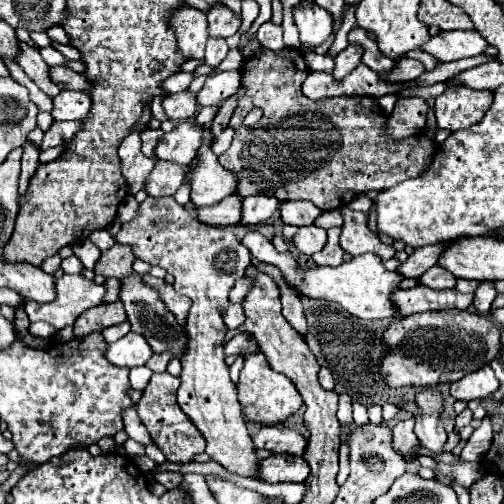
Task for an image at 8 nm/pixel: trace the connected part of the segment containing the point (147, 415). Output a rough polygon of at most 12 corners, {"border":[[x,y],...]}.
{"border":[[154,373],[136,405],[172,463],[204,451],[176,405],[180,377]]}

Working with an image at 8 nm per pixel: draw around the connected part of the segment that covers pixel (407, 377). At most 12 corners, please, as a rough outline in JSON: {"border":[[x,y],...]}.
{"border":[[426,311],[382,333],[388,387],[454,383],[498,355],[500,329]]}

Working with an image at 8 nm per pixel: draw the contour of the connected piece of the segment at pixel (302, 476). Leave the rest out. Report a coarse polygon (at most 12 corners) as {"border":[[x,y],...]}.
{"border":[[270,455],[260,459],[256,479],[302,483],[308,463],[302,457]]}

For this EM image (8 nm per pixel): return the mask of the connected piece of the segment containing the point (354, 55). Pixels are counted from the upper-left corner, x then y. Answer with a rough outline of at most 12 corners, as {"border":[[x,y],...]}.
{"border":[[348,45],[334,57],[332,77],[344,79],[360,65],[362,47]]}

